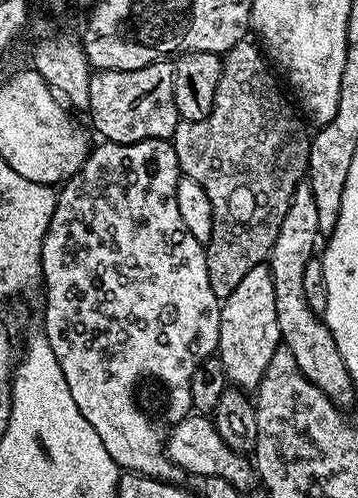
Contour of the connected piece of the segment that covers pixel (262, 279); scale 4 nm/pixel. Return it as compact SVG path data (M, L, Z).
M269 263L257 264L244 274L242 281L228 294L228 298L221 301L222 309L220 310L220 338L218 339L217 357L226 367L227 381L233 387L243 390L257 389L258 383L264 378L264 370L268 370L268 362L272 354L282 344L282 335L280 334L280 322L276 318L276 286L274 278L270 273Z

